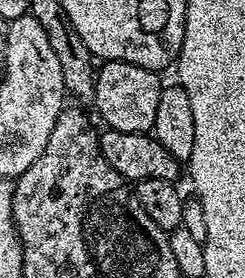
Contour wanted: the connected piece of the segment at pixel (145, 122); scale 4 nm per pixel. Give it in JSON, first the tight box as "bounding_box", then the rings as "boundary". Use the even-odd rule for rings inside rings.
{"bounding_box":[94,60,162,134],"boundary":[[[106,60],[96,68],[96,91],[94,105],[100,111],[108,128],[126,134],[142,132],[151,133],[154,117],[158,111],[158,98],[162,87],[161,77],[142,66],[134,66],[134,62]]]}

